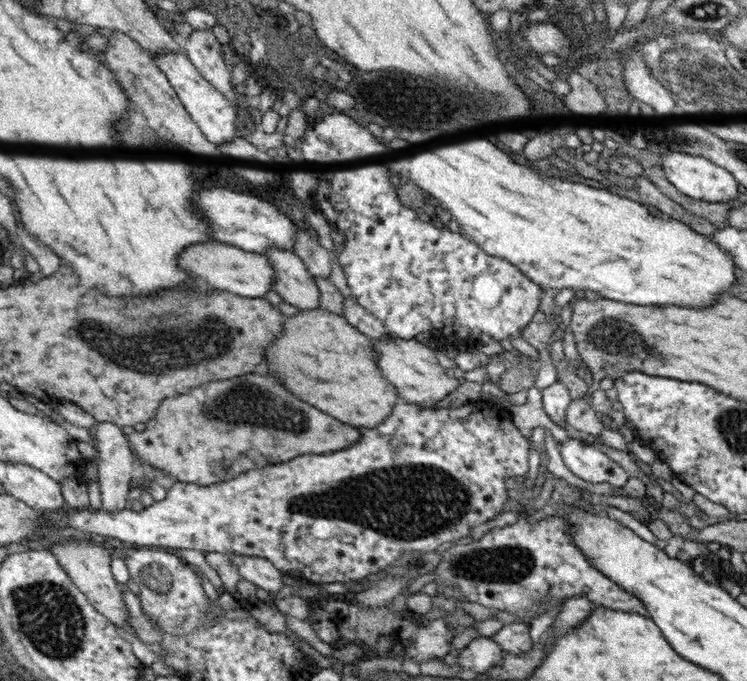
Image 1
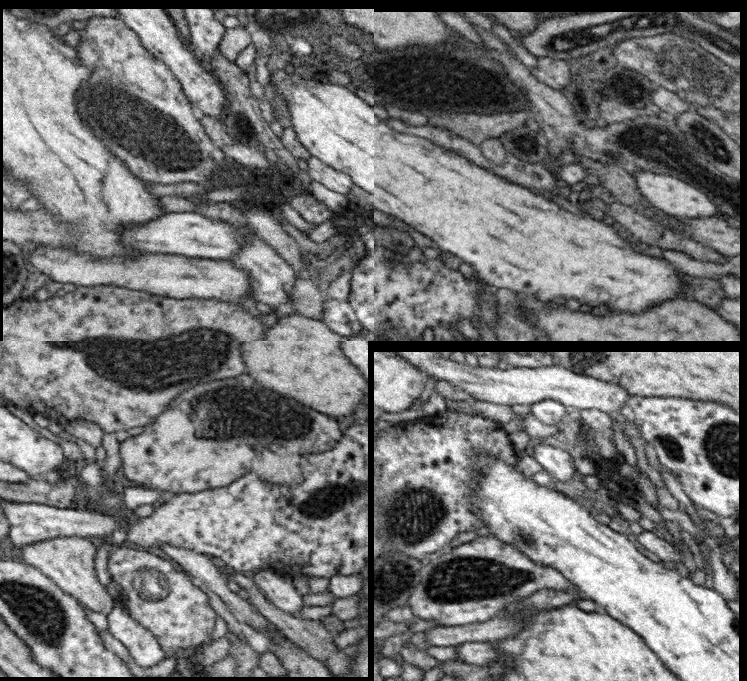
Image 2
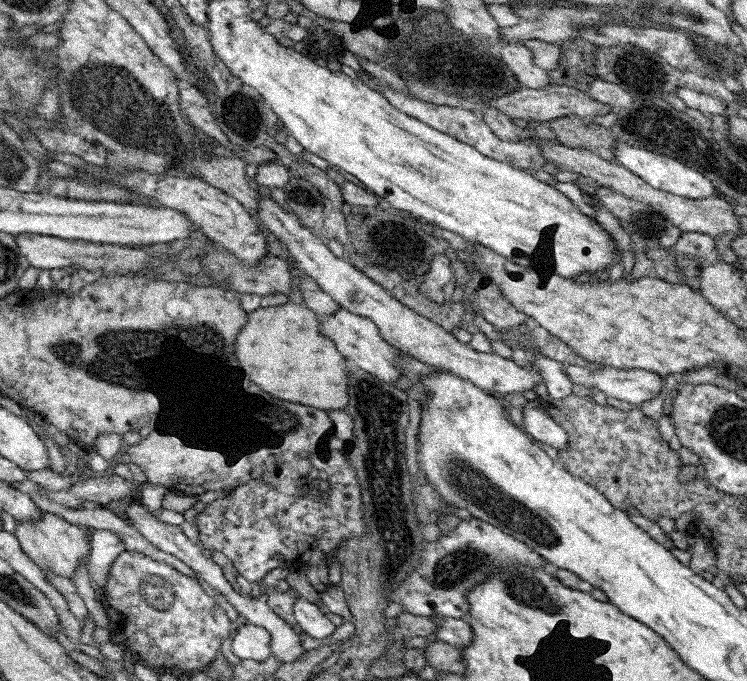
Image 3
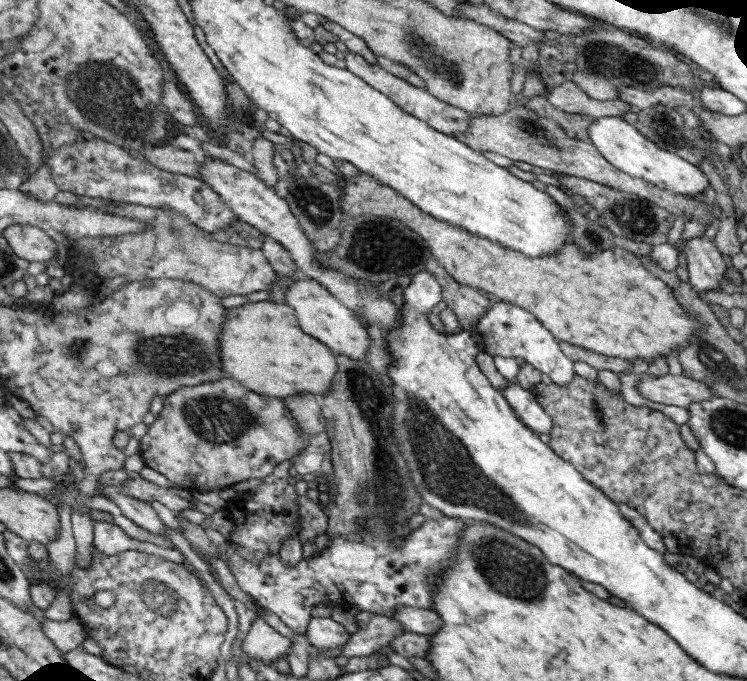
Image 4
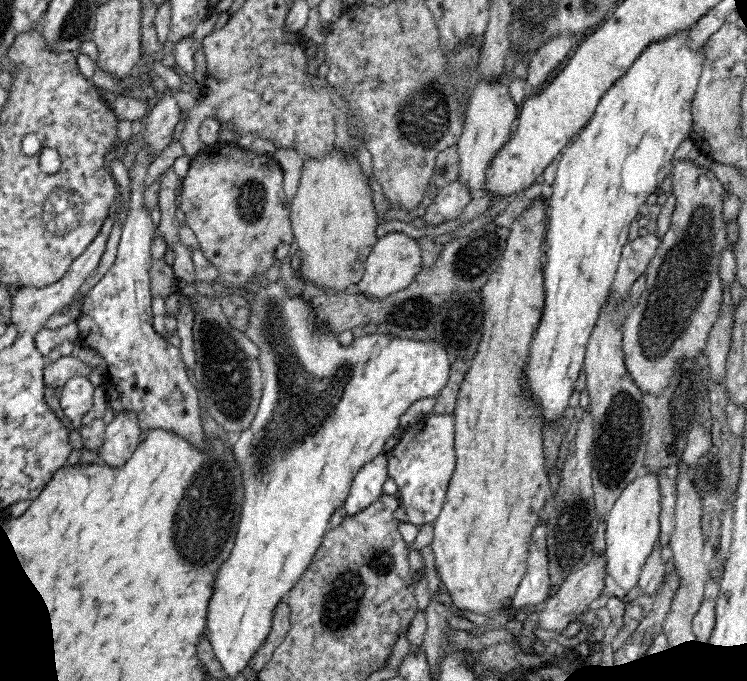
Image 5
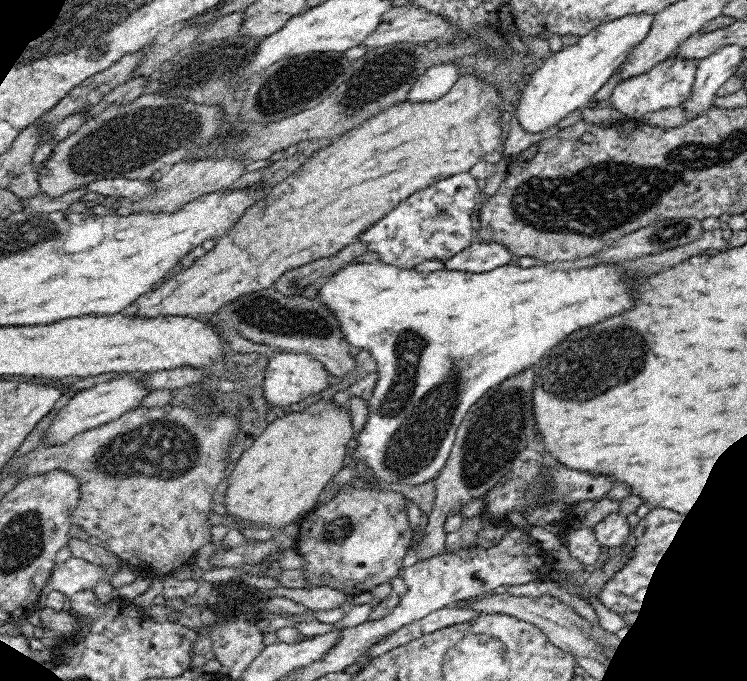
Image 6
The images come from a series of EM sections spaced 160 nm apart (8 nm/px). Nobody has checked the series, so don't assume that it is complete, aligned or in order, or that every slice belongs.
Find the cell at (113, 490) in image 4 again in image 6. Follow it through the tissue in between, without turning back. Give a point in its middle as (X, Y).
(274, 661)

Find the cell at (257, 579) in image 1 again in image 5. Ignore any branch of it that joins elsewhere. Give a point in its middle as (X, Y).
(76, 398)

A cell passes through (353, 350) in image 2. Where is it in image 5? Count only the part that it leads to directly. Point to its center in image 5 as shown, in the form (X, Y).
(394, 261)

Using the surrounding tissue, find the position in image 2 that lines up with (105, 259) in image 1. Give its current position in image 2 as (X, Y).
(108, 285)

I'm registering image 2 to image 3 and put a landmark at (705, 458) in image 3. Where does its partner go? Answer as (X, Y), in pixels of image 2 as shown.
(696, 469)

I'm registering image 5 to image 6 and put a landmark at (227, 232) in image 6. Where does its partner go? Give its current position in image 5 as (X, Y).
(551, 296)

